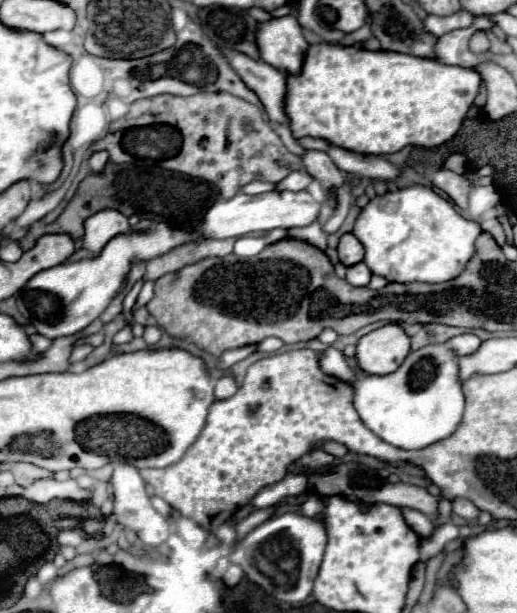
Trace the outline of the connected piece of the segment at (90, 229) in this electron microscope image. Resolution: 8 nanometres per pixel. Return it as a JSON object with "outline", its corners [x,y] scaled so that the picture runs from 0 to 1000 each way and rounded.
{"outline":[[[217,339],[193,343],[193,346],[178,349],[174,356],[166,356],[159,398],[174,411],[190,414],[213,388],[221,388],[224,382],[248,378],[248,372],[251,372],[248,356],[240,349],[232,349],[228,343],[217,343]]]}

